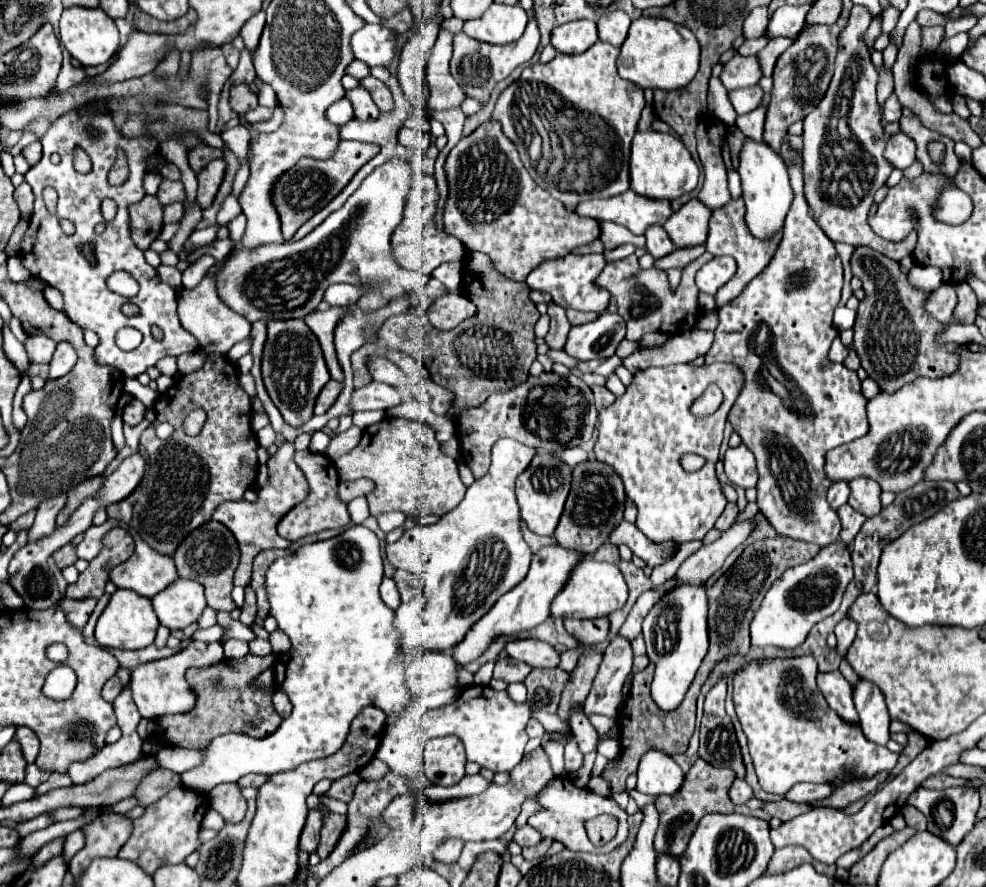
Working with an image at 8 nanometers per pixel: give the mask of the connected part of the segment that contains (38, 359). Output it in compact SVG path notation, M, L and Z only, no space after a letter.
M31 335L25 341L25 349L31 363L49 363L55 347L57 347L55 341L49 341L49 337L45 335Z

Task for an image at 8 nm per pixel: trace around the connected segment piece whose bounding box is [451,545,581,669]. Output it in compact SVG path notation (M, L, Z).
M561 545L543 547L539 553L535 553L527 577L517 587L513 587L509 593L501 595L499 601L469 629L465 639L453 647L451 657L457 665L457 669L465 669L465 665L479 659L495 639L515 637L517 633L529 631L529 629L537 627L539 623L543 623L545 619L549 619L551 601L557 595L557 591L561 591L561 587L565 585L569 573L577 565L577 561L581 561L581 553L571 551L571 549L561 549Z

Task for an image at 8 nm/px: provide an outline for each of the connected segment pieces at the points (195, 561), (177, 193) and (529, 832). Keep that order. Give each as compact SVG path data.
M207 521L201 527L197 527L193 533L185 537L185 541L181 541L181 545L175 549L171 559L177 567L179 577L195 579L205 587L205 599L209 607L227 613L237 609L237 605L231 599L231 589L233 589L233 573L239 565L239 547L233 533L223 523Z
M163 179L161 187L159 187L159 193L157 193L157 199L161 201L161 205L169 205L169 203L185 203L187 197L185 197L185 189L181 183L173 183L173 181L167 181Z
M525 825L525 827L521 827L521 829L517 829L517 831L515 831L513 839L515 839L521 847L535 847L535 845L539 845L539 843L541 843L541 839L543 839L543 837L541 837L533 827Z

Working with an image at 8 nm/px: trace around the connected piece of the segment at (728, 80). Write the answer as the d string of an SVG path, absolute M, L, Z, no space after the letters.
M735 53L735 55L723 65L721 83L723 83L727 89L739 89L739 87L757 85L761 77L763 77L761 65L759 65L759 59L757 59L755 55L743 57L743 55Z

